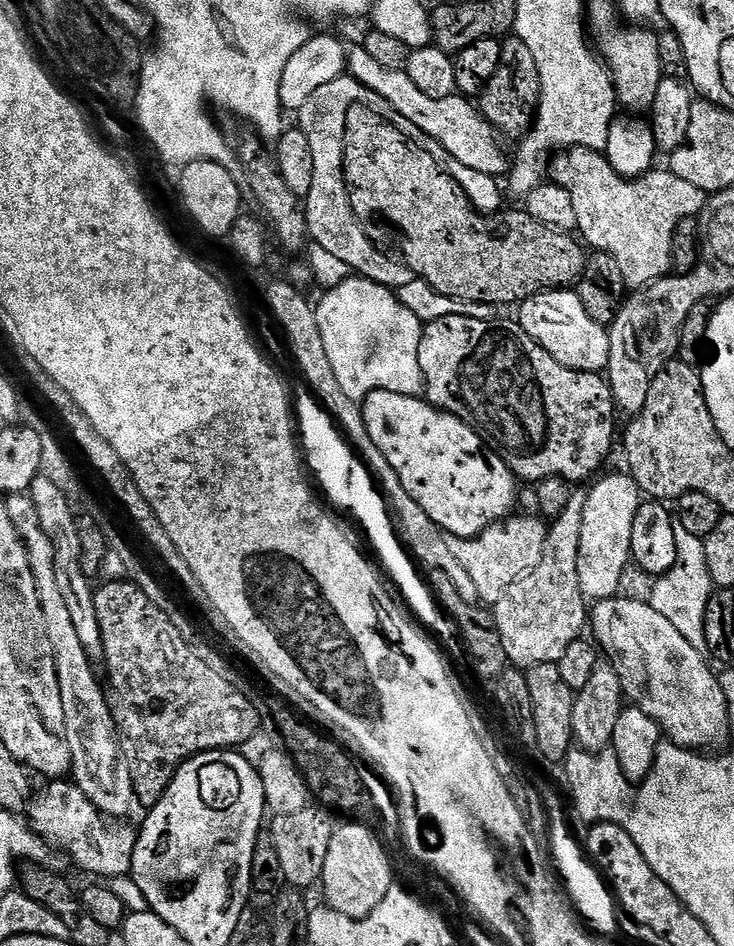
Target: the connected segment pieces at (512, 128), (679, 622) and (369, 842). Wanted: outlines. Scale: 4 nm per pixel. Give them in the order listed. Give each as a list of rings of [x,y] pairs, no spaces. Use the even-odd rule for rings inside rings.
[[[515,38],[505,39],[500,49],[498,70],[494,70],[494,78],[490,78],[490,82],[478,97],[481,116],[501,137],[509,136],[510,139],[519,141],[521,138],[527,137],[533,127],[536,109],[539,106],[538,62],[534,62],[534,57],[530,55],[530,49],[527,48],[526,42]]]
[[[678,518],[674,519],[674,538],[678,542],[678,558],[671,570],[653,583],[656,585],[652,588],[650,603],[654,610],[658,610],[658,614],[662,614],[662,618],[668,619],[678,629],[678,634],[682,634],[682,638],[686,638],[690,646],[694,646],[694,650],[707,653],[704,615],[712,597],[714,585],[710,578],[710,570],[706,566],[704,541],[690,534],[690,530],[686,530],[686,526],[682,526]]]
[[[344,822],[333,831],[330,851],[326,854],[326,866],[322,877],[323,903],[346,918],[365,920],[374,906],[386,898],[394,886],[392,864],[384,853],[381,837],[373,829],[359,822]]]

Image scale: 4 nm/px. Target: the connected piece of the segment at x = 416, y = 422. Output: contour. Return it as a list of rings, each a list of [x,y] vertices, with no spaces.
[[[378,390],[368,395],[362,402],[366,430],[374,438],[374,446],[382,450],[386,462],[394,466],[402,486],[406,486],[410,498],[430,514],[430,518],[448,536],[463,540],[473,540],[492,524],[508,519],[518,504],[518,480],[502,462],[502,458],[490,451],[487,444],[470,426],[463,424],[458,417],[434,407],[420,396],[407,396],[390,390]]]

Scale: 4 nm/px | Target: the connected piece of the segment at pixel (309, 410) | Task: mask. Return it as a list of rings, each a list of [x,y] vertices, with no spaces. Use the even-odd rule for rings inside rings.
[[[302,384],[298,386],[296,392],[294,390],[294,412],[300,435],[300,444],[307,467],[318,478],[325,492],[323,492],[323,495],[326,498],[328,496],[338,507],[351,512],[362,524],[381,560],[379,560],[381,567],[386,568],[397,588],[406,598],[407,603],[405,602],[405,605],[409,608],[409,611],[420,618],[419,623],[421,625],[426,624],[444,641],[450,641],[452,636],[455,637],[455,627],[439,608],[435,596],[428,588],[423,575],[420,576],[418,572],[417,563],[401,542],[389,505],[372,474],[368,471],[367,465],[362,464],[360,458],[353,454],[335,421],[320,404],[311,389]]]

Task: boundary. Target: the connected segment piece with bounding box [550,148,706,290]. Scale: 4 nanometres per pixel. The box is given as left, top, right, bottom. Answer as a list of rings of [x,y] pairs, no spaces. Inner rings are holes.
[[[589,148],[567,149],[566,154],[557,155],[551,161],[550,172],[551,168],[551,183],[562,186],[562,190],[566,190],[566,194],[570,194],[570,199],[574,201],[574,210],[578,213],[576,226],[583,243],[589,249],[610,254],[614,262],[618,262],[625,289],[647,288],[673,271],[672,243],[675,242],[676,232],[684,219],[699,217],[700,211],[704,209],[706,193],[698,190],[698,186],[678,178],[671,170],[651,170],[636,179],[628,179],[614,170],[604,152],[595,152]]]

